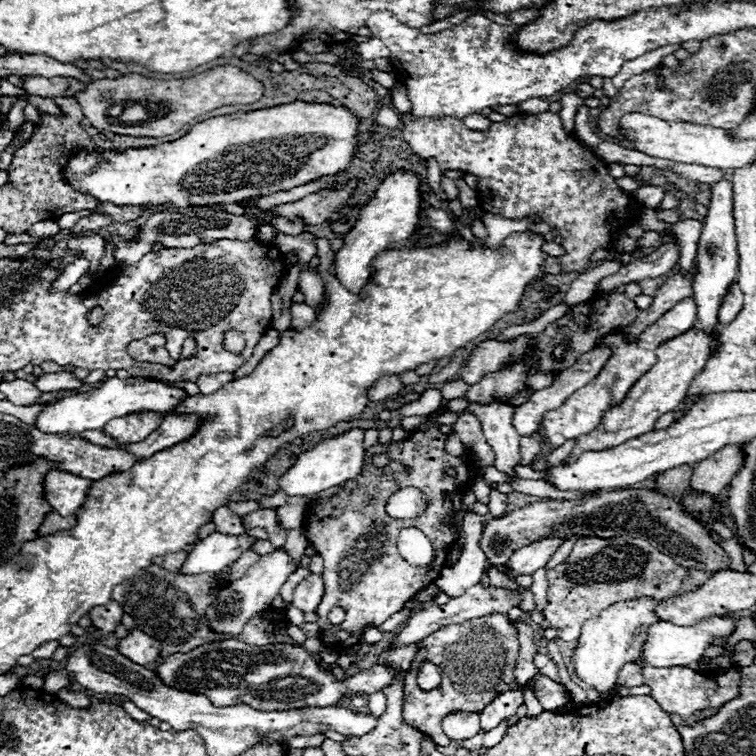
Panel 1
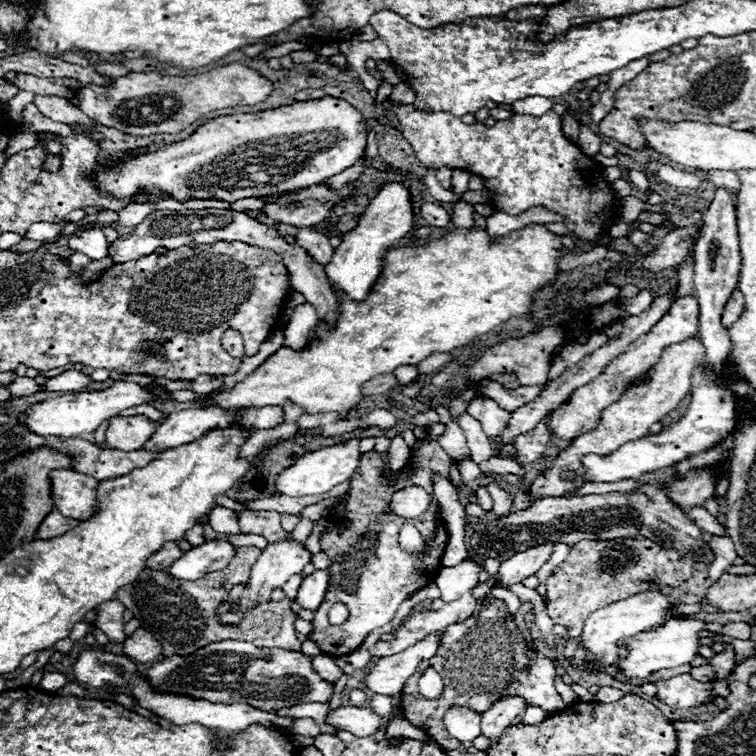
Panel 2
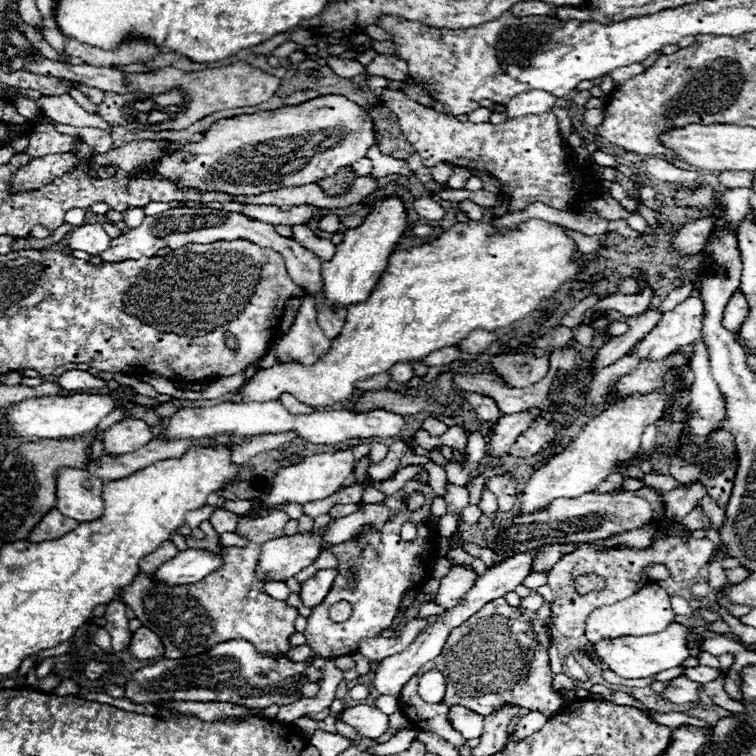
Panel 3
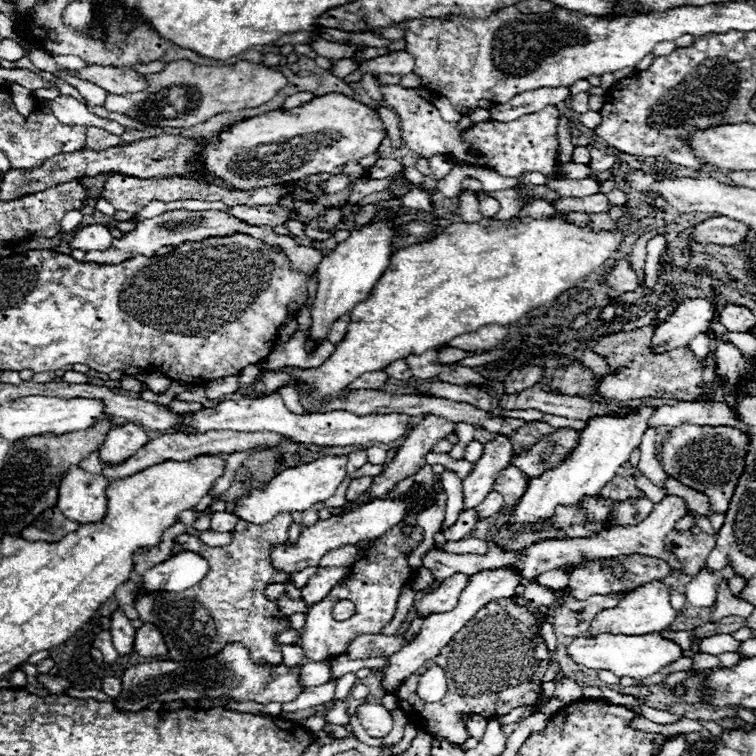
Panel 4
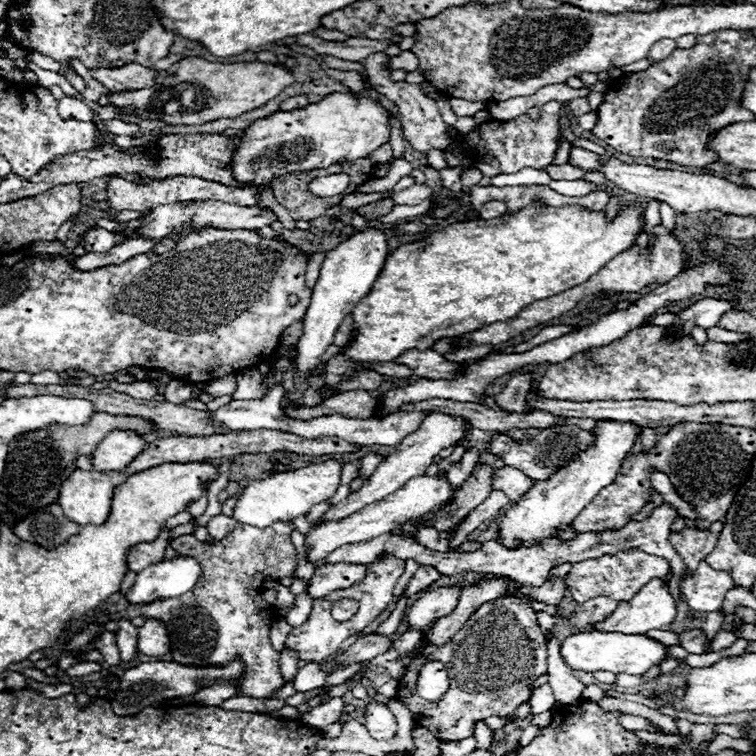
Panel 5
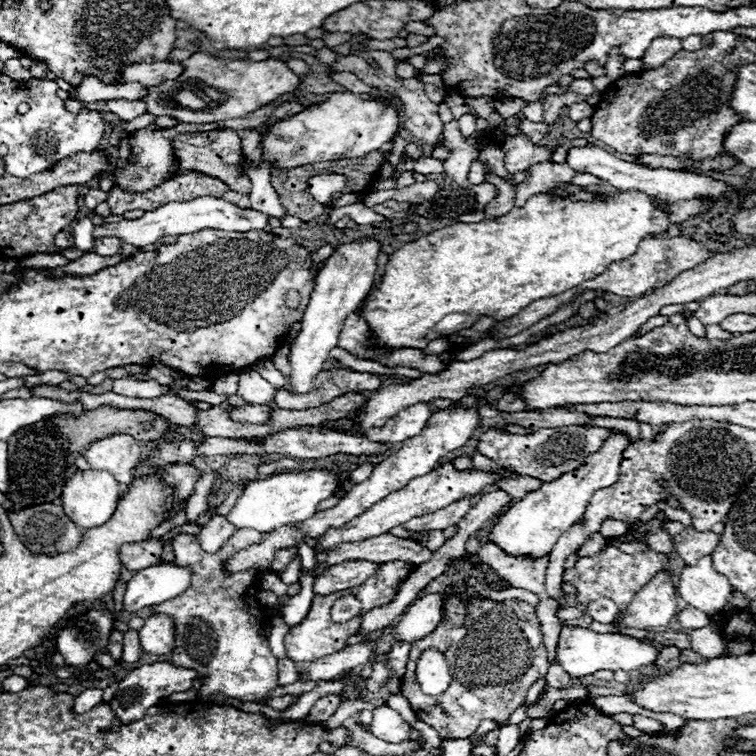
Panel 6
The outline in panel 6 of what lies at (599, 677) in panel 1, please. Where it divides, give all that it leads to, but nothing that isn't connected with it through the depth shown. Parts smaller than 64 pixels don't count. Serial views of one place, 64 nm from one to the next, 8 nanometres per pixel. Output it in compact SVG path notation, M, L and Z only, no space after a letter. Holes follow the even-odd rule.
M670 572L656 574L632 600L632 604L618 612L616 624L624 628L646 630L648 626L666 626L676 618L678 602L676 588L670 582Z

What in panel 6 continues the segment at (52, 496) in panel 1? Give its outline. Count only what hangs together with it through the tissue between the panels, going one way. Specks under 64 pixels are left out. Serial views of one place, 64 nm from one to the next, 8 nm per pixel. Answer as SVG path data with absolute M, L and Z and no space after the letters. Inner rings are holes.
M78 470L62 488L62 508L66 512L66 516L76 522L82 528L92 528L92 526L102 526L106 524L114 510L116 504L122 496L120 484L114 480L114 476L110 472L104 470Z

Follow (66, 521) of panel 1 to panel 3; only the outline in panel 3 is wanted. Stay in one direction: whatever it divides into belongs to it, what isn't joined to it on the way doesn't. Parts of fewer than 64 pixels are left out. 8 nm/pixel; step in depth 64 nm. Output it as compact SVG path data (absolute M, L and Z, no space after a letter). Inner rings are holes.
M52 508L52 512L48 512L48 516L44 516L44 520L40 520L40 524L36 524L36 528L32 530L30 542L42 542L42 540L54 540L64 536L66 532L74 530L78 526L76 520L66 518L64 514L60 514L56 508Z

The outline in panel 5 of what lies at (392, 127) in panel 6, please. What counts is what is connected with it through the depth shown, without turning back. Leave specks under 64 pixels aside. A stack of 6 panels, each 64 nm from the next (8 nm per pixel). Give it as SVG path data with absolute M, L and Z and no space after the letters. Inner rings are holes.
M328 94L316 104L308 104L300 110L290 110L290 112L276 112L266 118L260 118L252 122L240 136L240 142L236 144L236 150L232 154L232 172L234 180L248 184L248 186L258 186L258 184L268 184L272 180L278 180L286 174L296 174L296 172L310 172L310 170L320 170L320 168L330 168L338 162L352 162L358 158L370 156L376 148L388 142L390 136L390 124L388 124L388 112L372 102L370 98L356 98L354 94Z

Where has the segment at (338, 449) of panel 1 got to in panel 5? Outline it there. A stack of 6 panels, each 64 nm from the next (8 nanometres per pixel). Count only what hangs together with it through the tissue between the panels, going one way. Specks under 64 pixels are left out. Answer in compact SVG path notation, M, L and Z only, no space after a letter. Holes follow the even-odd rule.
M326 460L320 464L310 464L306 468L280 472L266 480L254 480L240 494L232 518L236 518L242 524L268 528L278 520L294 520L296 516L304 516L314 504L326 502L328 498L334 496L340 484L340 474L342 474L342 464L338 460Z

